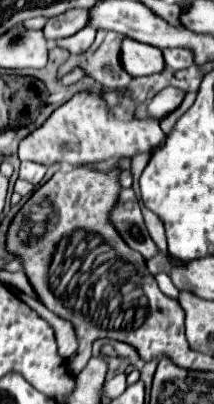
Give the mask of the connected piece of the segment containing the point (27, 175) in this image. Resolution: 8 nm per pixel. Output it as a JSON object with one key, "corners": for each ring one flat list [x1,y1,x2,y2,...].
{"corners":[[22,163,20,165,20,177,24,177,24,179,28,179,28,182,33,185,38,185,44,175,46,175,46,167,44,165,36,165,36,163]]}

